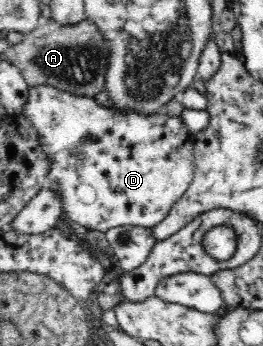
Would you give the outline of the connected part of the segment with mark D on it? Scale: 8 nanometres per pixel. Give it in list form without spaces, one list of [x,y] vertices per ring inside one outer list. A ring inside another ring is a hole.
[[[39,85],[30,87],[28,90],[28,101],[22,110],[22,115],[26,116],[32,126],[38,132],[40,147],[50,160],[51,168],[47,175],[46,186],[60,194],[63,201],[65,216],[85,227],[87,230],[100,230],[115,227],[136,226],[141,228],[153,228],[157,226],[171,210],[171,207],[183,196],[188,189],[194,175],[194,136],[185,129],[181,117],[167,116],[164,110],[159,110],[152,115],[141,115],[141,113],[119,113],[113,107],[102,108],[95,103],[94,97],[78,97],[68,92],[61,92],[51,85]]]

